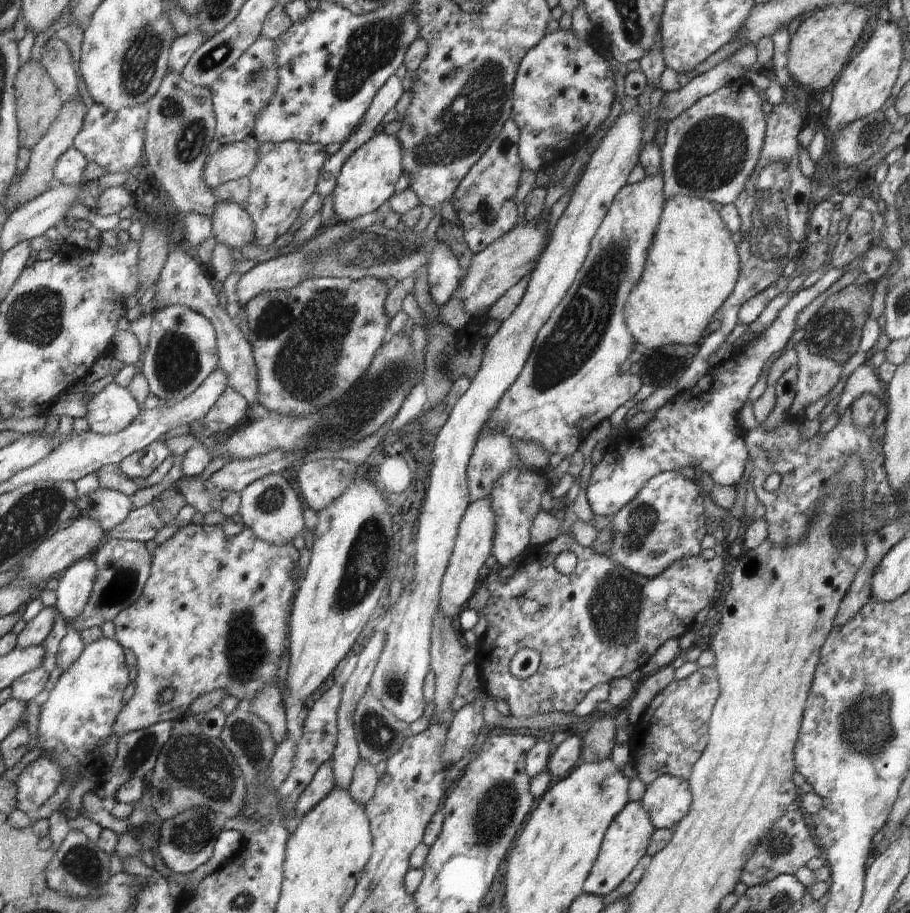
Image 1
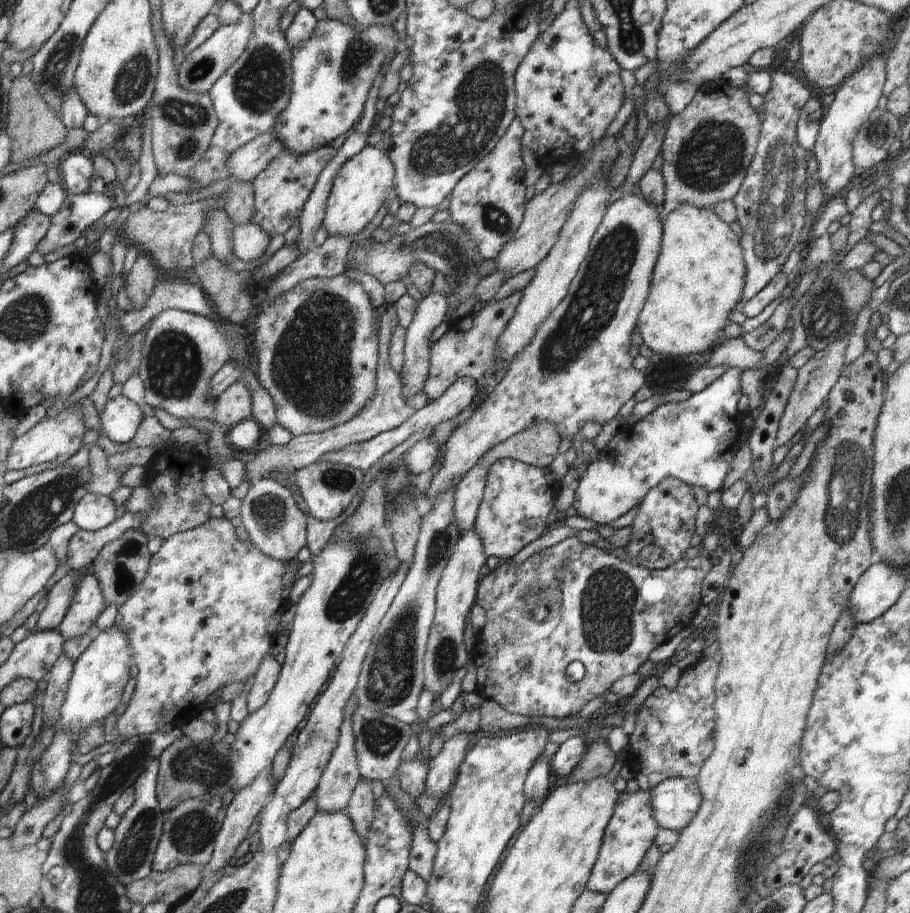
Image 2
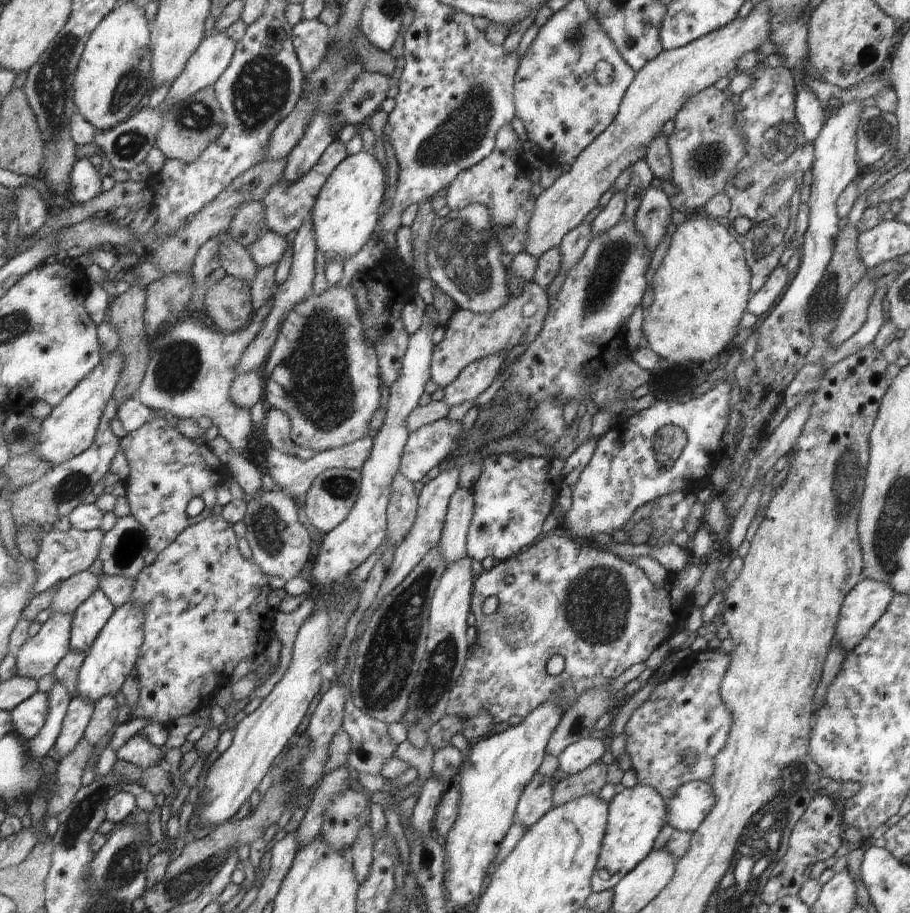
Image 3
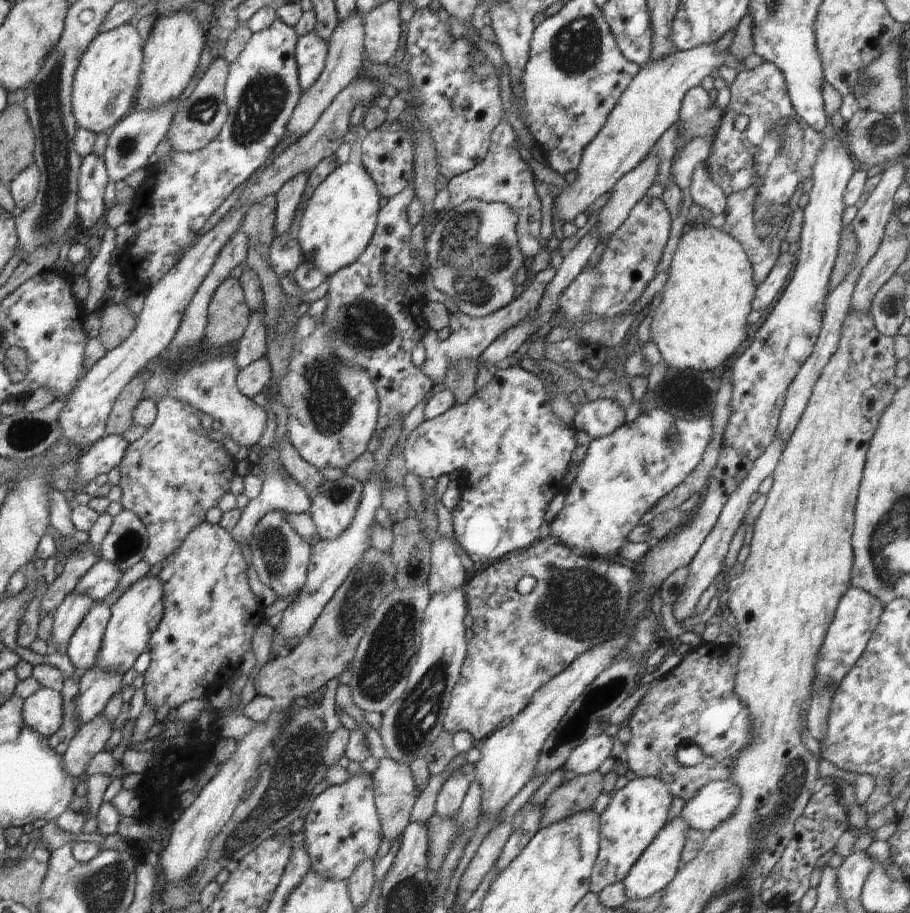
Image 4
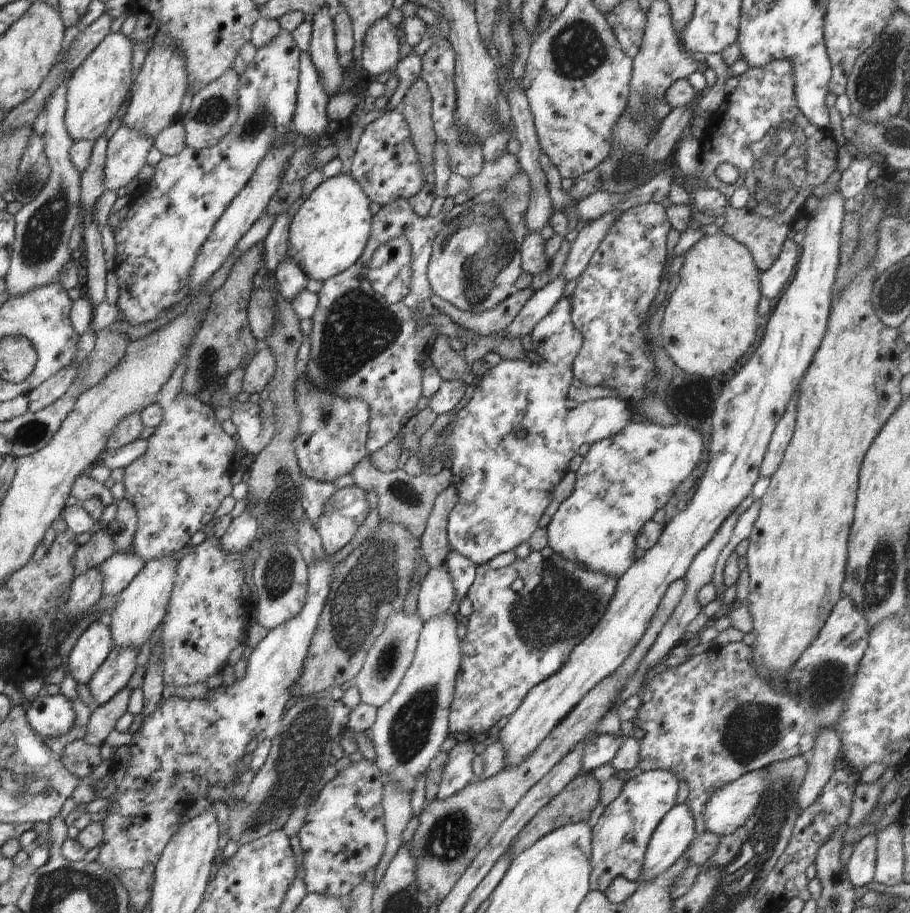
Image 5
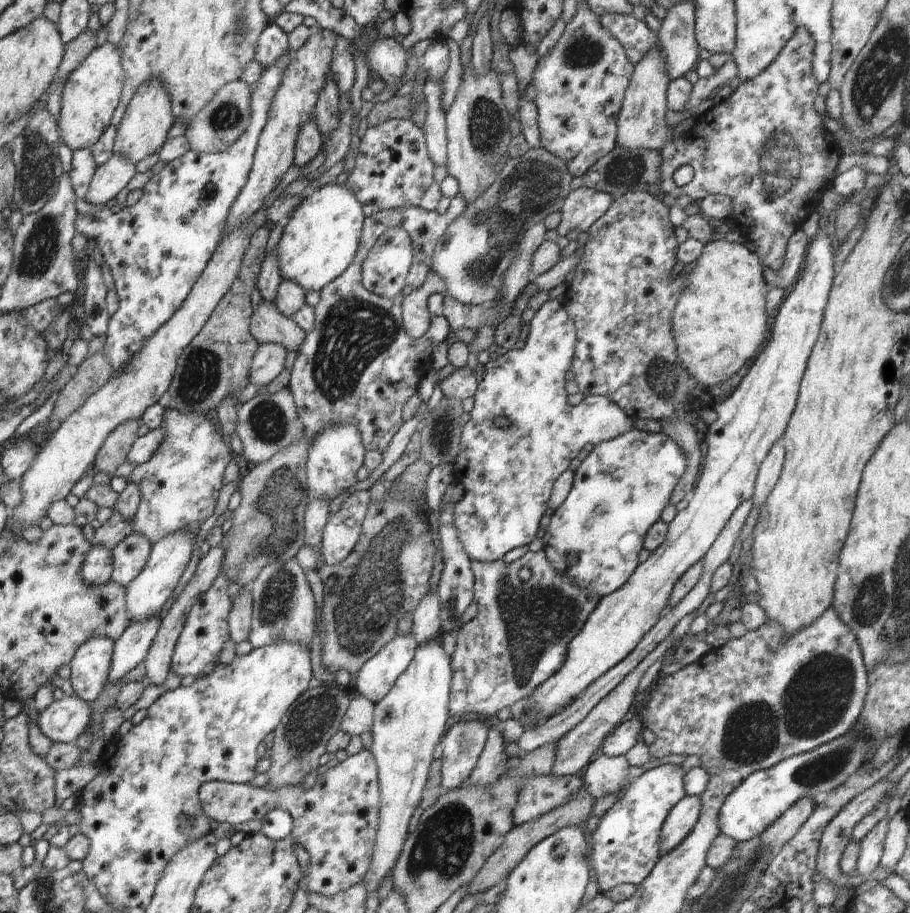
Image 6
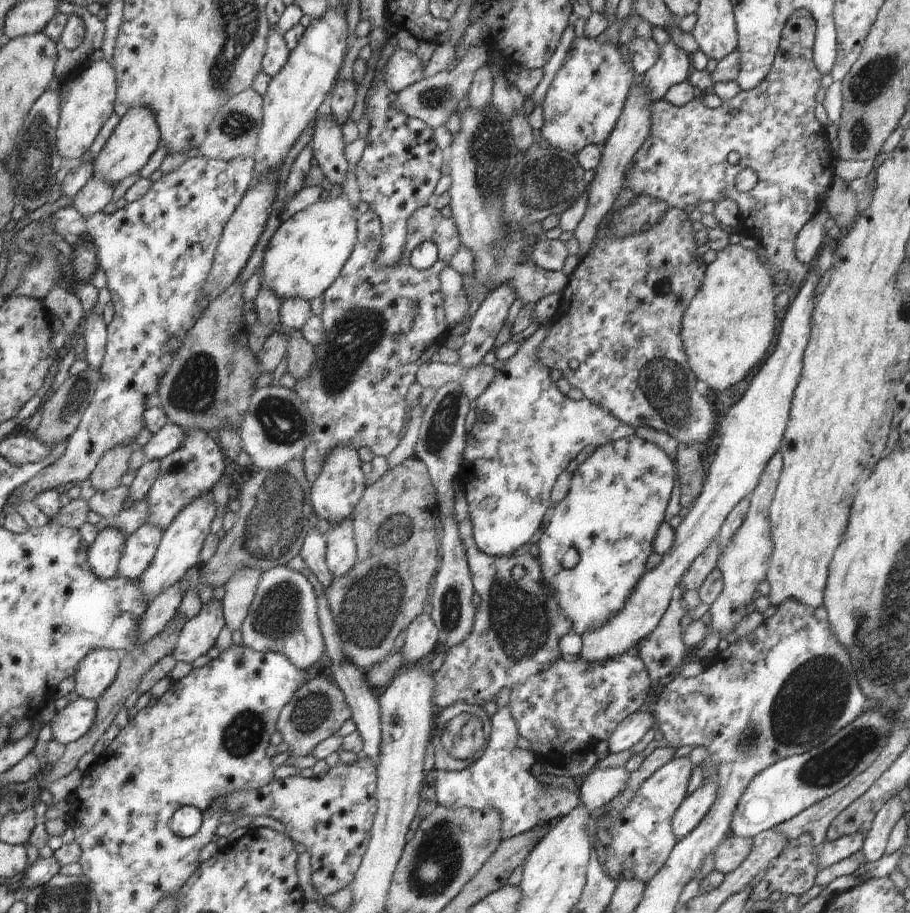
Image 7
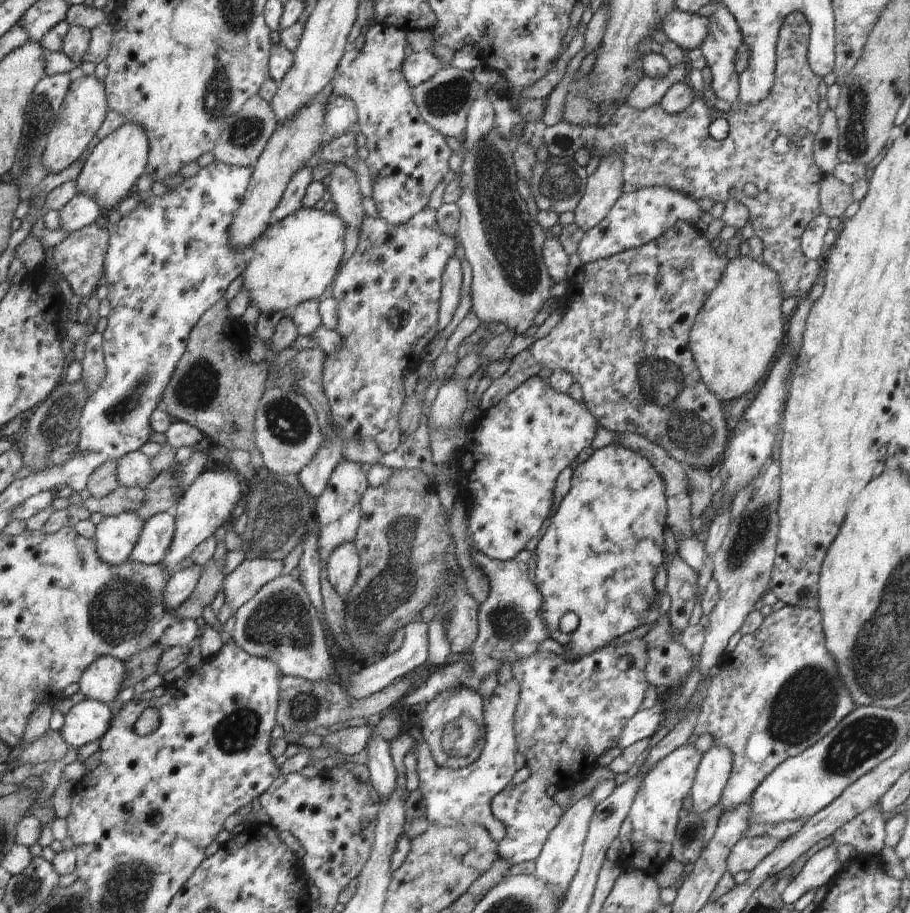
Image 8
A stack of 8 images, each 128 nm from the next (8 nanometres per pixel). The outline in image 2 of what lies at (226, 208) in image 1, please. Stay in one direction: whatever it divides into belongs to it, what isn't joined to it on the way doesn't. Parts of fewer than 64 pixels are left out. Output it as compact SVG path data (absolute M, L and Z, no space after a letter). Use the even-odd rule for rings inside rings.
M252 221L233 226L231 246L234 256L239 260L257 260L266 253L270 242L266 232Z

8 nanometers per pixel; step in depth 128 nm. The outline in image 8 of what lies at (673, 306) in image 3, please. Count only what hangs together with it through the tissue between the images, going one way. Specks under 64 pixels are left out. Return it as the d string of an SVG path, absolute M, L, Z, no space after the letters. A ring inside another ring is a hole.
M739 254L732 262L728 261L718 286L706 298L690 330L690 350L698 366L700 378L721 400L732 400L749 393L768 371L769 364L784 338L783 300L778 274L760 260Z

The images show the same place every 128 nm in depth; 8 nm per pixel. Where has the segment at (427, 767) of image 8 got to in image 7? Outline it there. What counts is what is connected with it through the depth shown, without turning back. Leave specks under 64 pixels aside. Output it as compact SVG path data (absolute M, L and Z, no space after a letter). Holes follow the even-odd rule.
M507 705L498 708L491 716L489 737L484 754L472 766L461 771L433 769L436 774L437 806L445 806L448 810L494 808L500 814L502 840L508 840L532 830L542 820L557 820L582 804L579 790L556 788L546 783L544 777L534 778L530 774L536 757L534 752L523 752L516 745L518 728Z

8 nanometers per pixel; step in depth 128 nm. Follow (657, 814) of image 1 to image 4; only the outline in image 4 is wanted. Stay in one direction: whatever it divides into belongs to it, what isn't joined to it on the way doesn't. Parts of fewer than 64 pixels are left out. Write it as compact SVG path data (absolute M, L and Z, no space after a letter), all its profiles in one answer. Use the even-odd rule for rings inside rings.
M708 782L685 802L680 818L690 828L712 832L720 822L726 822L740 804L740 792L734 782Z

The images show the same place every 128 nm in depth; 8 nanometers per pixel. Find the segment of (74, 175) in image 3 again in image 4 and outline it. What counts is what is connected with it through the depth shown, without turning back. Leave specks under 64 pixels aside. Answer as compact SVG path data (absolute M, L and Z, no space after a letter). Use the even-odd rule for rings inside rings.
M92 152L81 158L78 175L78 198L80 217L78 223L86 231L96 226L107 209L104 203L104 190L109 176L103 156Z

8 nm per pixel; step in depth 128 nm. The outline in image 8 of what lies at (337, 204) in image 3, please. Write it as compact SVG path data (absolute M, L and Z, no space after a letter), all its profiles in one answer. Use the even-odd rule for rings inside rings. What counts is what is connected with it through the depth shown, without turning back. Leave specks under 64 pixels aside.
M306 207L268 226L262 236L250 244L253 256L242 274L241 288L249 292L248 306L256 306L262 314L286 313L293 306L322 296L338 274L346 250L345 230L344 222L335 212Z

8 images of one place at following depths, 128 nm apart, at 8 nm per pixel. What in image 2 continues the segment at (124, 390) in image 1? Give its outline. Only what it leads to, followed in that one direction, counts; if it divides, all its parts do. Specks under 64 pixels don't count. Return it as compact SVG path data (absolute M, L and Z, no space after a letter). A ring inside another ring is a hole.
M122 394L109 398L99 415L100 434L116 443L132 441L144 418L139 406Z

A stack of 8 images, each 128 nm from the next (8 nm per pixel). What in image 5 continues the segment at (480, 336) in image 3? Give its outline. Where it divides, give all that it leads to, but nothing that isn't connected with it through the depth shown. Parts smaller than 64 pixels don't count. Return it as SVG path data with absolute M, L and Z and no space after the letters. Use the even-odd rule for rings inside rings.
M533 287L515 291L506 300L500 302L496 308L484 310L484 312L460 310L436 294L432 295L430 302L442 314L446 314L452 322L466 328L474 336L490 336L490 334L498 334L506 330L534 293Z

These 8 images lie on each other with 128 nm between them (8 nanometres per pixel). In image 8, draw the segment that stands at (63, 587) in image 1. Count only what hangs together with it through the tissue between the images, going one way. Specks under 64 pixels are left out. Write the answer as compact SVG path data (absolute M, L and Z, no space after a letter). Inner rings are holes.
M101 656L82 672L77 682L86 699L94 699L111 706L123 689L126 668L121 660Z

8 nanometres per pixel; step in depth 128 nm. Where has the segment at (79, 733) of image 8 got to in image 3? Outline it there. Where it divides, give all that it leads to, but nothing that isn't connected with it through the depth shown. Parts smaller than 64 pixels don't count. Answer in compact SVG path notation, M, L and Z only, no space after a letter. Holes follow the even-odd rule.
M37 691L10 711L15 738L27 742L42 730L48 716L48 694Z

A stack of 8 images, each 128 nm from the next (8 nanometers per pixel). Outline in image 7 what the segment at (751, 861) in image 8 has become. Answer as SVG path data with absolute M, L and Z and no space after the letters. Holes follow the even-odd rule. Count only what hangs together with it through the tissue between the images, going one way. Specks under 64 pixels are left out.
M730 836L721 842L713 851L714 870L724 874L730 874L742 864L743 860L752 852L754 846L753 838L742 838Z

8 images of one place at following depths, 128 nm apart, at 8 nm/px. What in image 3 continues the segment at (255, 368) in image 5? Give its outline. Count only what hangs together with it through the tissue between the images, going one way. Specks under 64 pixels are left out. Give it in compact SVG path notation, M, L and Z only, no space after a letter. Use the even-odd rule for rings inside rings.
M248 372L234 377L230 387L230 400L244 410L250 410L256 402L263 399L264 380L262 372Z

